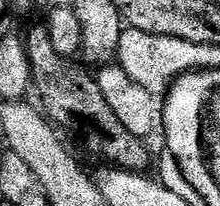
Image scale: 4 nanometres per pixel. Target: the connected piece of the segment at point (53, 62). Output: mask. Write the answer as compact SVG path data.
M45 25L38 26L30 35L25 35L26 51L30 56L30 67L34 77L32 86L38 90L37 101L47 119L55 127L63 131L75 130L86 141L86 146L94 154L100 154L111 167L131 172L146 172L152 166L150 154L146 151L147 143L141 138L132 136L116 112L104 100L104 92L100 92L100 84L93 73L85 70L85 65L77 66L74 58L62 58L52 44L52 36Z

